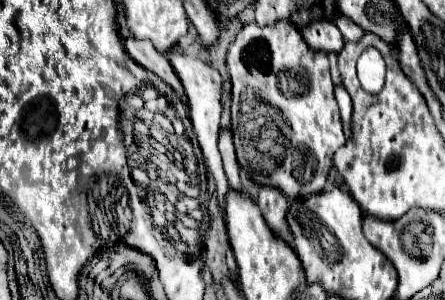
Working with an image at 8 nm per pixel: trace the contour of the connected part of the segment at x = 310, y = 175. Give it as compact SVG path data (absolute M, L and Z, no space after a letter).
M288 21L264 27L246 23L230 45L226 63L232 77L232 101L240 105L248 97L252 101L264 97L260 109L264 109L264 117L272 117L272 125L264 125L256 145L252 145L256 165L268 169L264 173L268 185L278 187L290 199L320 193L332 167L332 155L346 141L332 91L328 53L308 49L300 31Z

